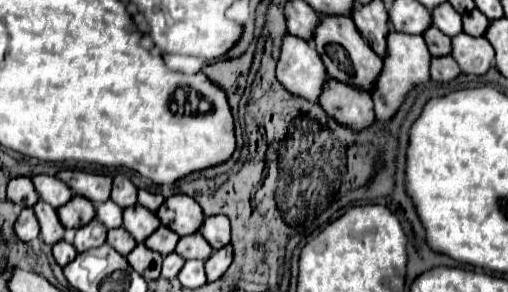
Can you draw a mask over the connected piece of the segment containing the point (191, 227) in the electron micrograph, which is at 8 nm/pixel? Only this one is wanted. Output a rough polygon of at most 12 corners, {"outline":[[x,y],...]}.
{"outline":[[185,194],[157,210],[163,226],[179,236],[195,234],[205,220],[201,206]]}

